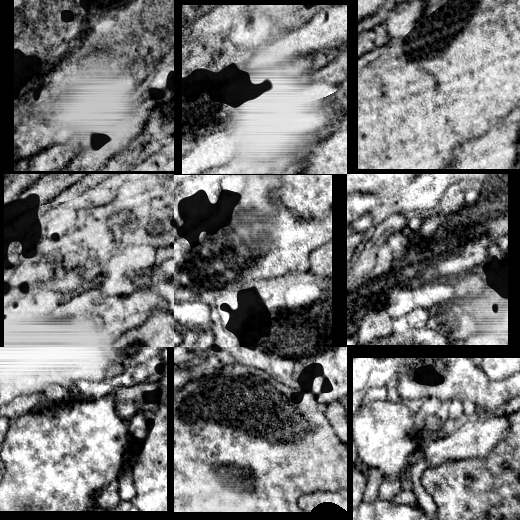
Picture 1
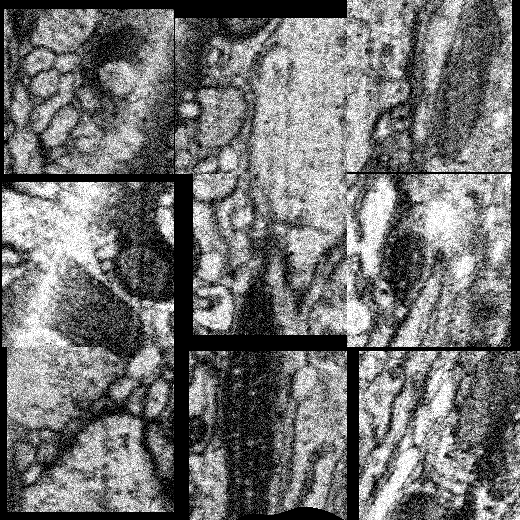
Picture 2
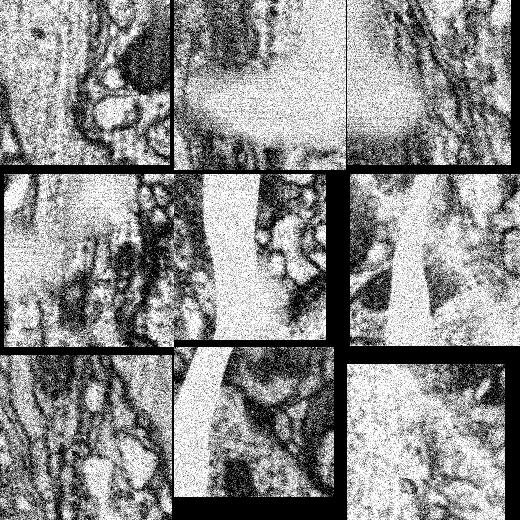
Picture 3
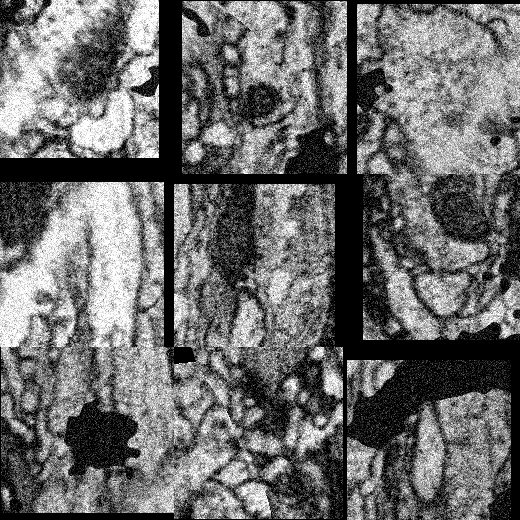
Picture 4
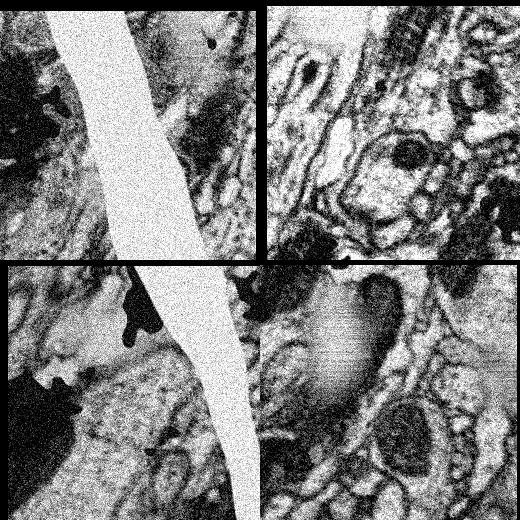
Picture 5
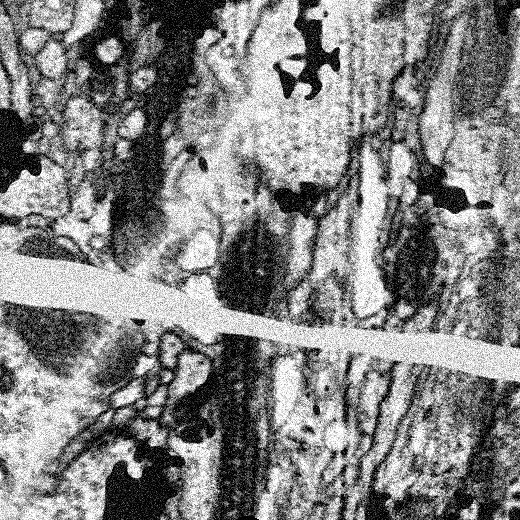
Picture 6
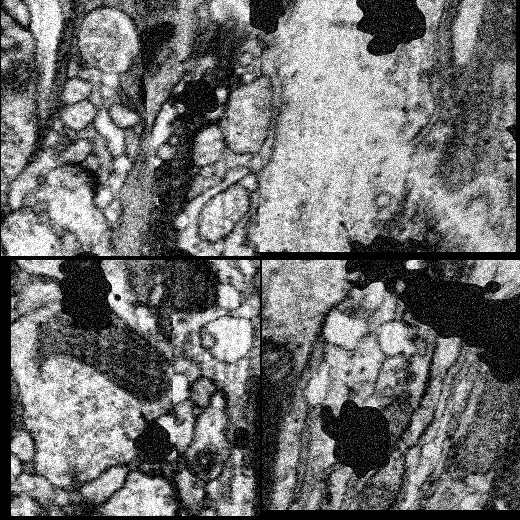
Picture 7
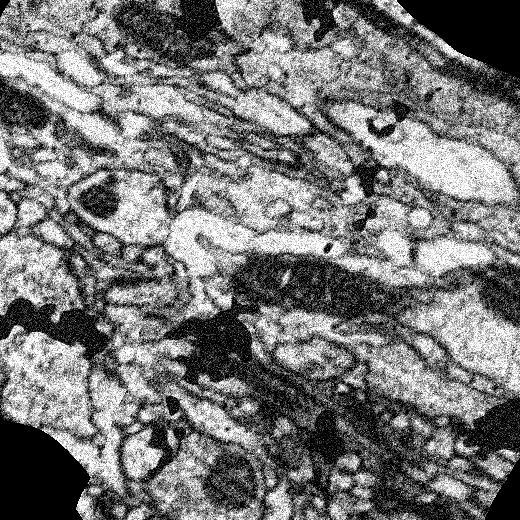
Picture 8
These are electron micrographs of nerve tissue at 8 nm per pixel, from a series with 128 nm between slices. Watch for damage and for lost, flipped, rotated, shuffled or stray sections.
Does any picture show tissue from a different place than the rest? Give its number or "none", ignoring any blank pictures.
none

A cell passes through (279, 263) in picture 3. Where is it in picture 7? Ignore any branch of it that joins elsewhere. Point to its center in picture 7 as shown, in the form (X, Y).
(122, 163)

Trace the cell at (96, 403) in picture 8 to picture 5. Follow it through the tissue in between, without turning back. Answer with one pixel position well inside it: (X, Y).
(490, 429)

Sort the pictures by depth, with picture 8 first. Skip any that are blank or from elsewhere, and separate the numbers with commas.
8, 4, 5, 1, 6, 2, 7, 3

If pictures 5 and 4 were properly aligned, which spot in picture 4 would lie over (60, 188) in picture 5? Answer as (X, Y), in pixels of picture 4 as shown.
(477, 445)

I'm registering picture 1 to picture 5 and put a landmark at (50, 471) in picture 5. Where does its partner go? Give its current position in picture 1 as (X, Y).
(466, 38)

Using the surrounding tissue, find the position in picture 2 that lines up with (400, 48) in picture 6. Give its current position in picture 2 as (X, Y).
(384, 70)

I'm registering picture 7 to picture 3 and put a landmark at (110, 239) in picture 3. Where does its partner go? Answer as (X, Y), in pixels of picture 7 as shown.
(221, 452)

